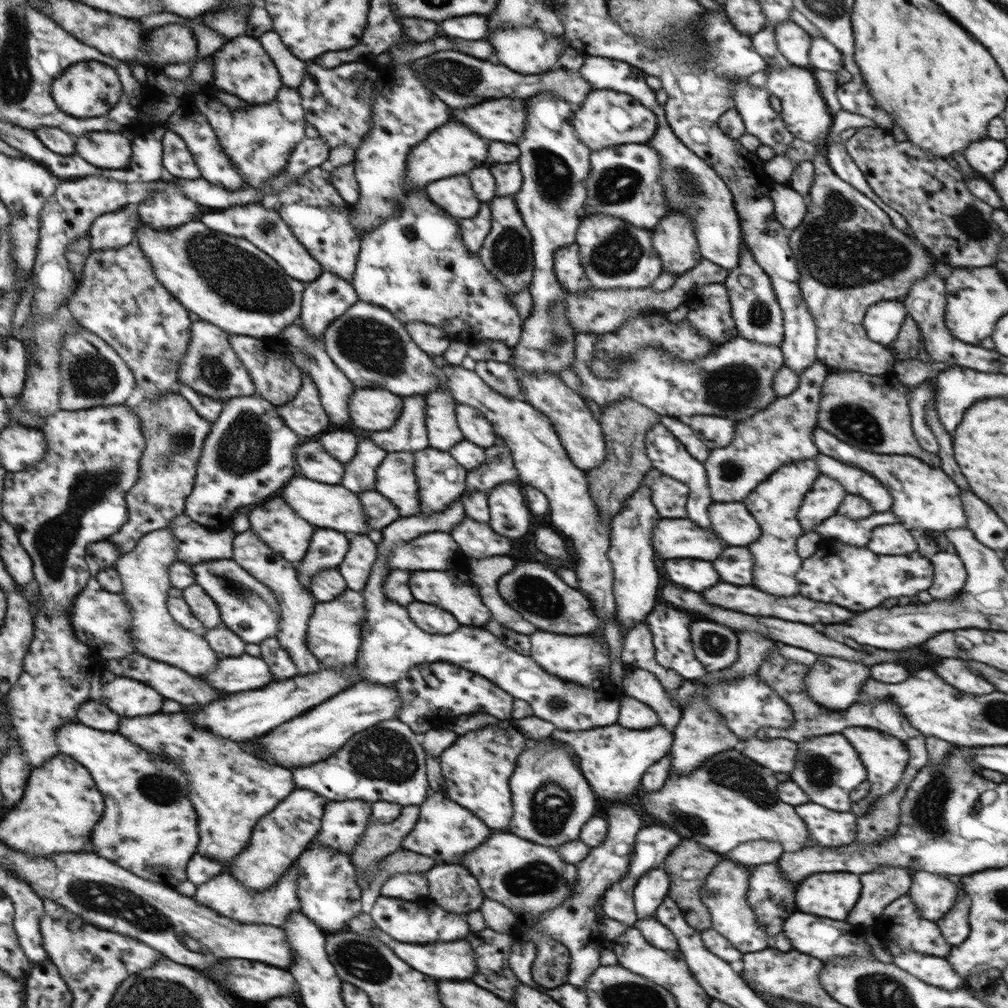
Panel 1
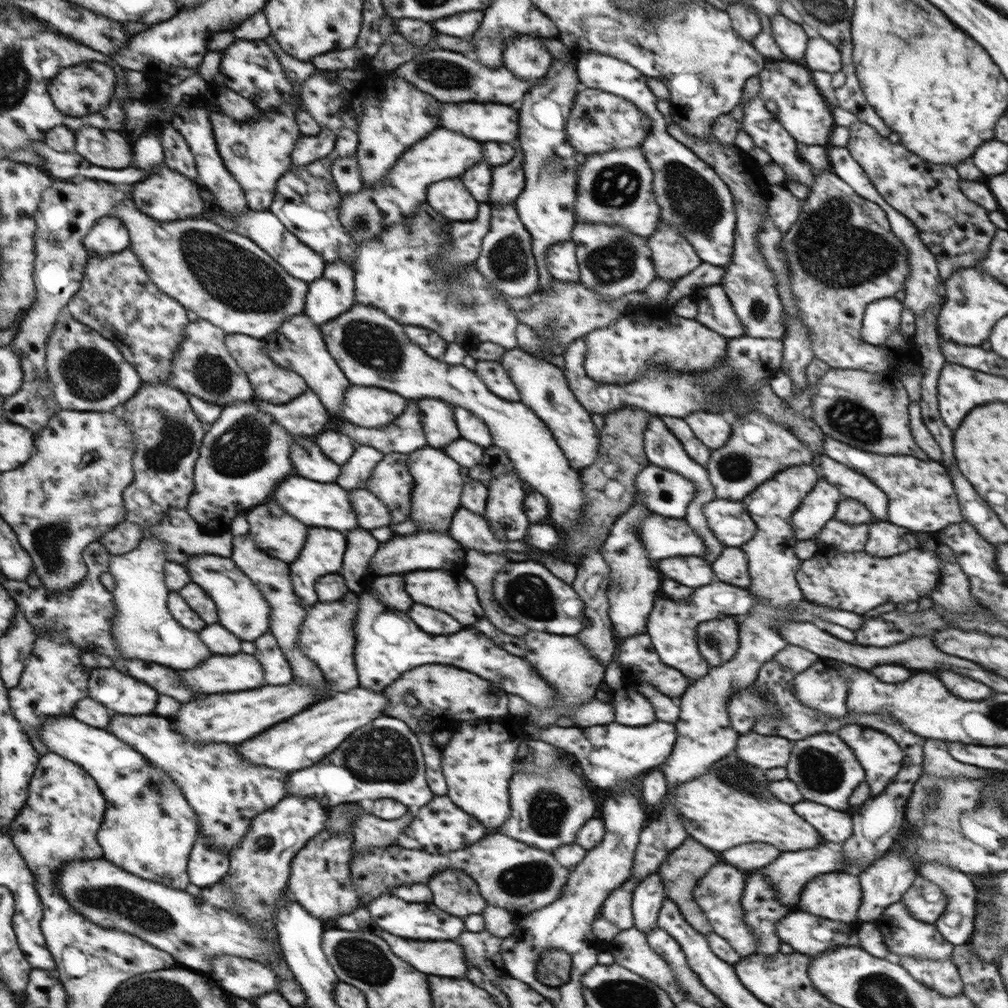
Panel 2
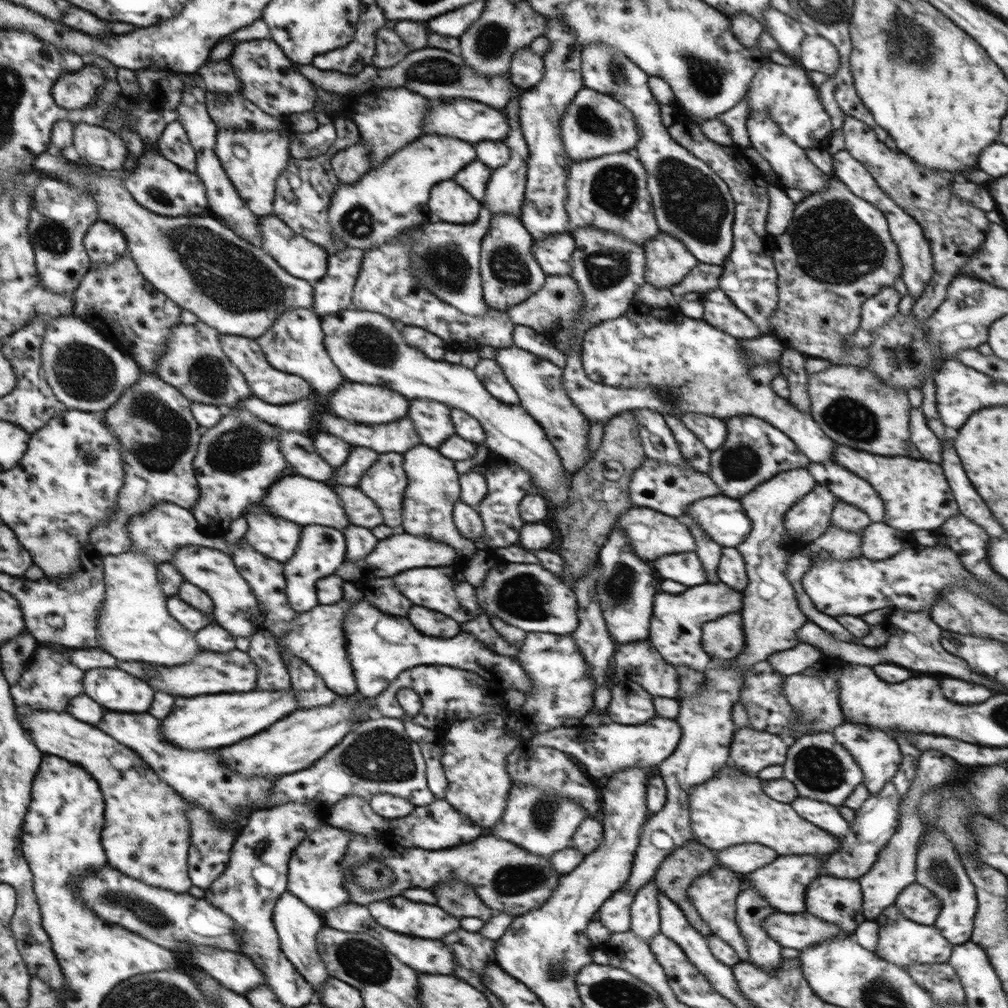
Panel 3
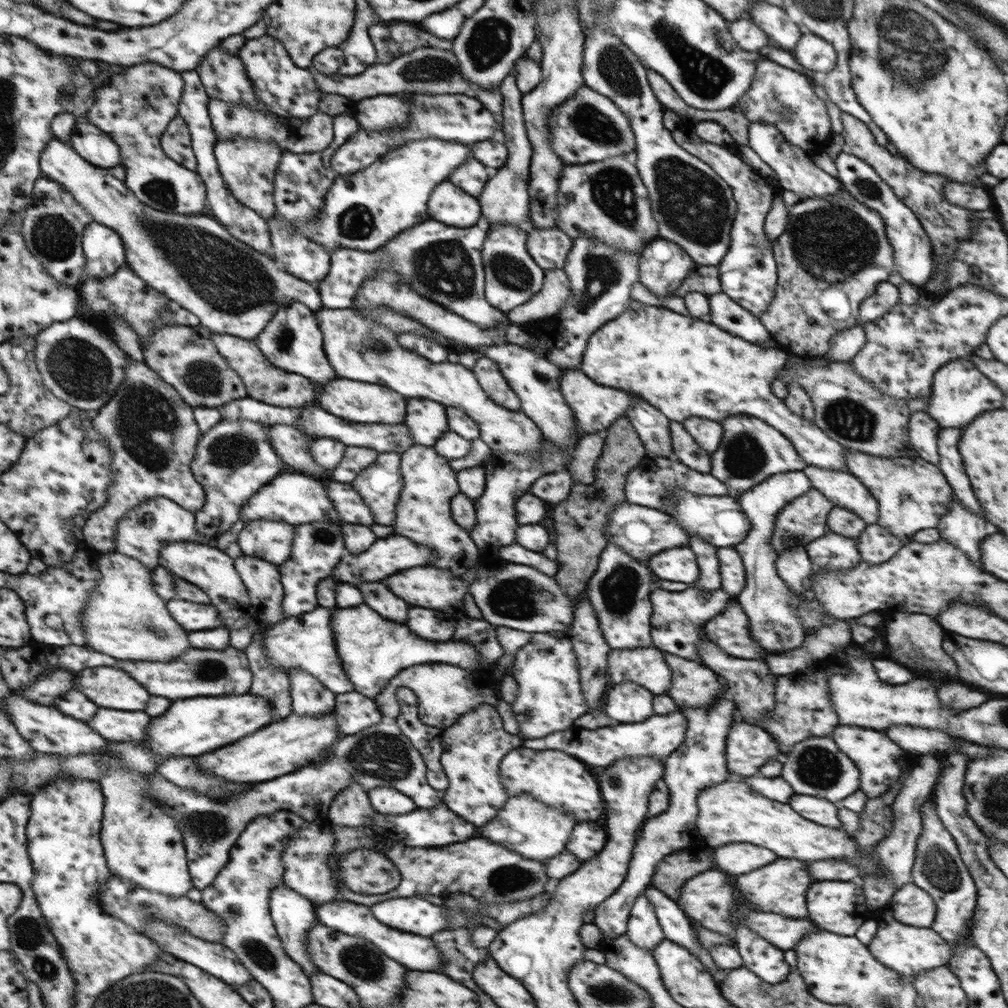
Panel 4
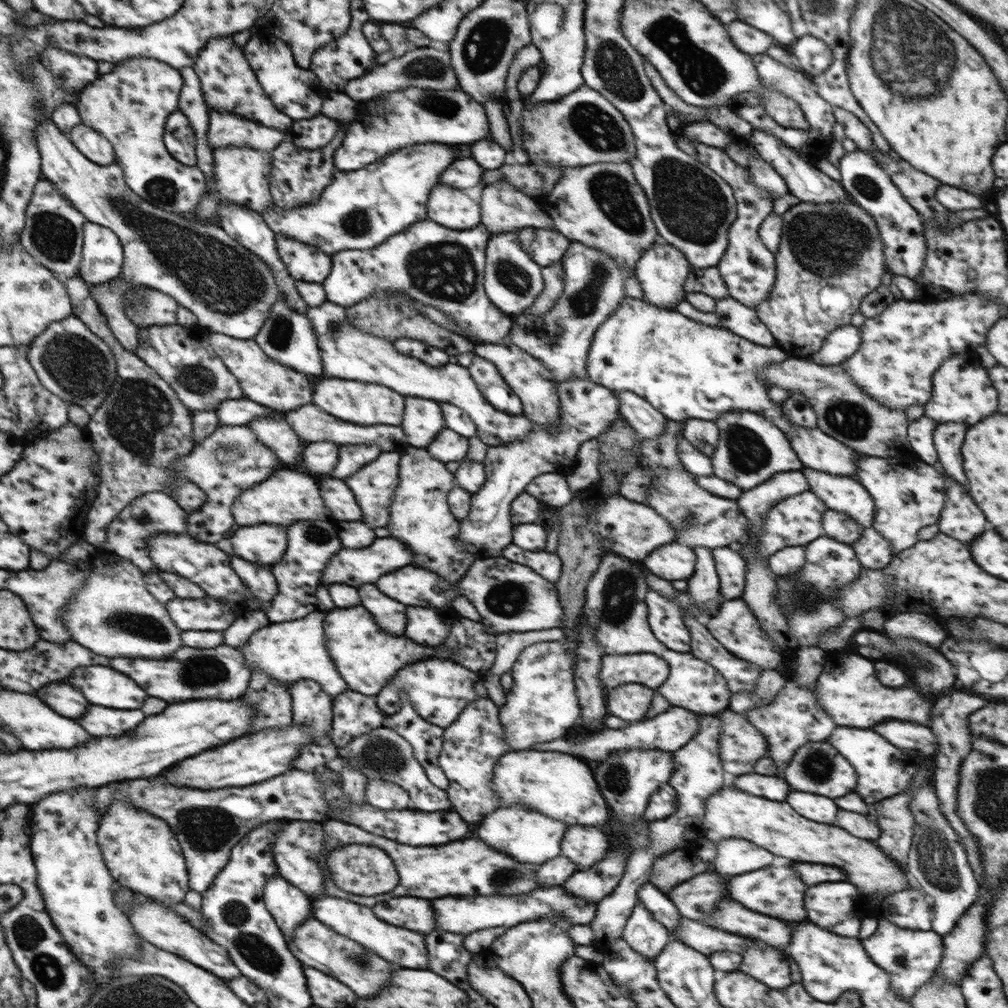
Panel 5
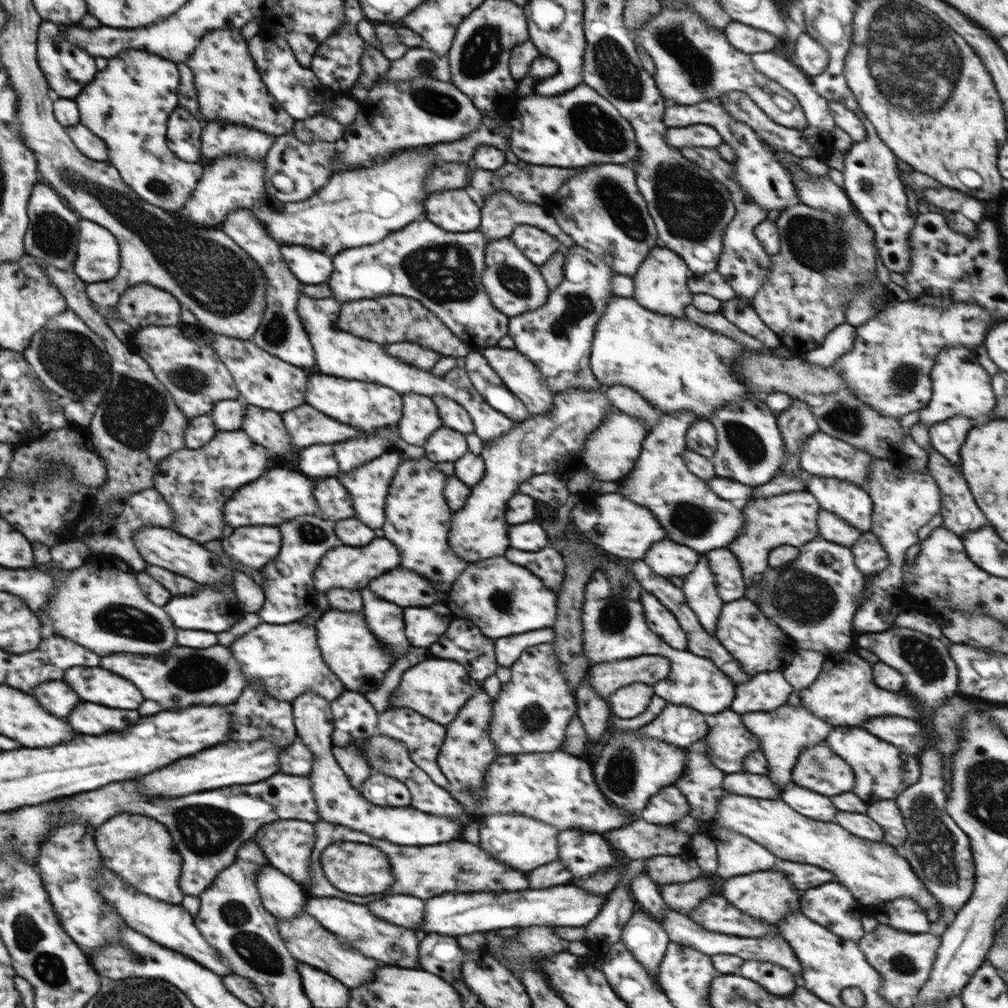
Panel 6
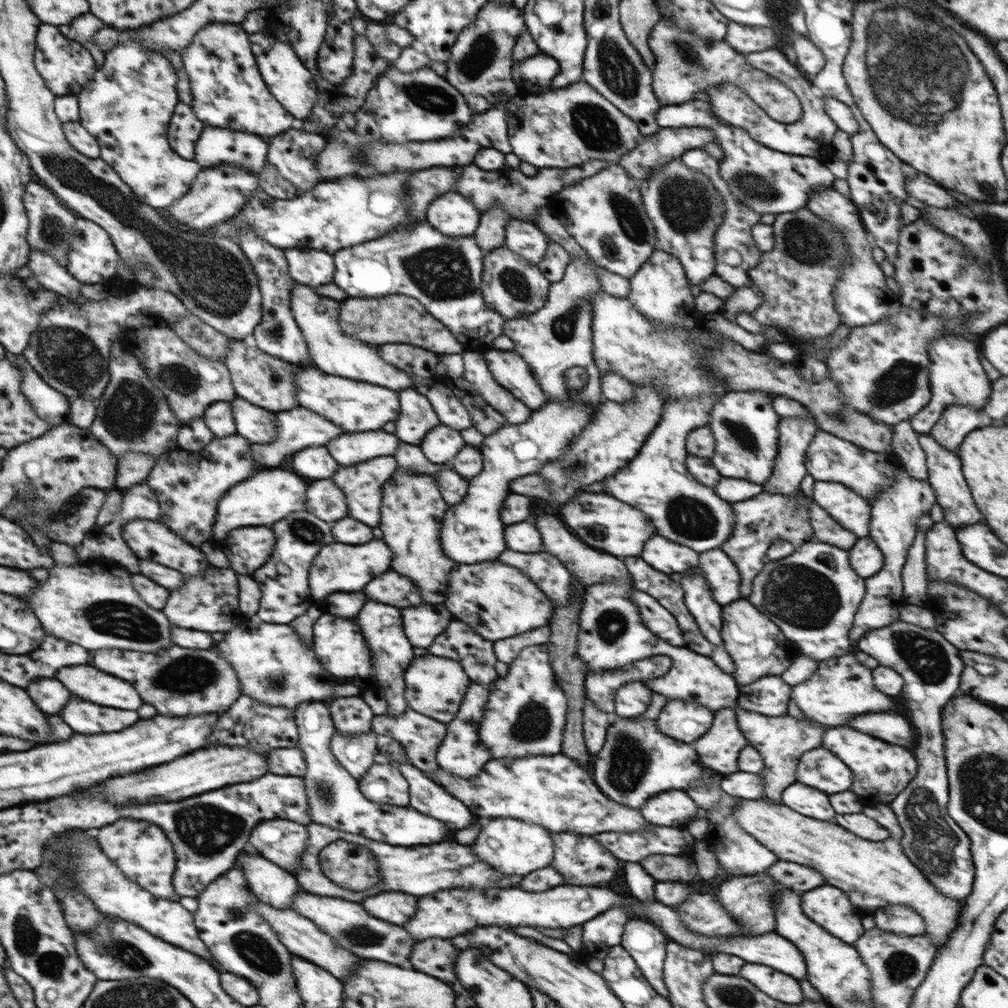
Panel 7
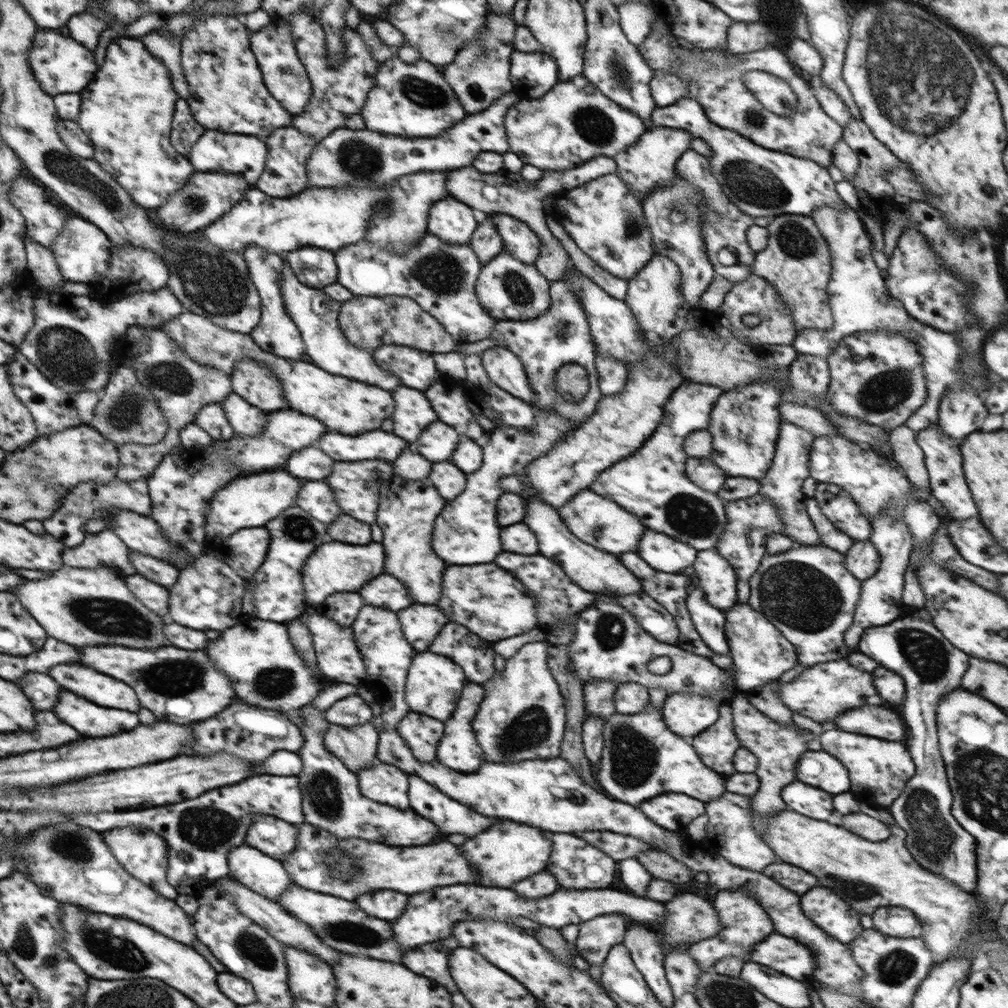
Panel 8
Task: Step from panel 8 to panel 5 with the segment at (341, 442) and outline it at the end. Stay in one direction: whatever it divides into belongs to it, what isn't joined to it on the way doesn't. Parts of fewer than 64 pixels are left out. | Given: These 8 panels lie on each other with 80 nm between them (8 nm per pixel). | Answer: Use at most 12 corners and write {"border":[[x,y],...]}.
{"border":[[340,446],[328,476],[344,480],[380,456],[378,446]]}

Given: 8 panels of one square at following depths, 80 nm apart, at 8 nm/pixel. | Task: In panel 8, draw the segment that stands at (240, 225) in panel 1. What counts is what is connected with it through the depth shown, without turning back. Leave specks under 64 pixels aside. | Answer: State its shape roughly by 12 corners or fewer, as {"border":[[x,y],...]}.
{"border":[[305,246],[283,254],[313,289],[337,282],[334,252]]}

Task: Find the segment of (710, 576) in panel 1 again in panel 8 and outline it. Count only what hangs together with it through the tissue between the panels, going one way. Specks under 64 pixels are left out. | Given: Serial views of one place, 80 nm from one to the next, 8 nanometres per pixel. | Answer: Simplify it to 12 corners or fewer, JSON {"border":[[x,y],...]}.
{"border":[[645,527],[639,556],[653,570],[674,574],[699,552],[687,542]]}

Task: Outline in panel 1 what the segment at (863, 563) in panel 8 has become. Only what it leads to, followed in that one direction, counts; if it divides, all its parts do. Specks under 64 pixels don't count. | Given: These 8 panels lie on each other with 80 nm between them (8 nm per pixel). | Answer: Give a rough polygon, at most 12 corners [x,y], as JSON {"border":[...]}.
{"border":[[902,523],[877,526],[866,549],[908,555],[918,543]]}

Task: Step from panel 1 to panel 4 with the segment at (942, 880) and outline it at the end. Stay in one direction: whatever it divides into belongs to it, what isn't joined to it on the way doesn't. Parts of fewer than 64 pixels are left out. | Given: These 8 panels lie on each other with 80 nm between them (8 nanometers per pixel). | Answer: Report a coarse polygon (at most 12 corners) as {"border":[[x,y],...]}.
{"border":[[913,882],[892,895],[898,922],[931,928],[933,898]]}

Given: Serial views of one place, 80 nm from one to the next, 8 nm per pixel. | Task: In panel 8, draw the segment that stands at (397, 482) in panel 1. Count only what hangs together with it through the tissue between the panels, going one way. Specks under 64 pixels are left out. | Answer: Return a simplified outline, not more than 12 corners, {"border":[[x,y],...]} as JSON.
{"border":[[387,460],[335,461],[325,478],[342,513],[376,522]]}

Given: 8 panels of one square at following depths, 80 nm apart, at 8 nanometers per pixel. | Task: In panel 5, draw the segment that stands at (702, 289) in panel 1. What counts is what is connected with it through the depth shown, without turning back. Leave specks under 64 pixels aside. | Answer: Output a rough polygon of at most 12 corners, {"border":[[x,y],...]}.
{"border":[[735,298],[716,299],[723,328],[753,344],[777,347],[754,309]]}

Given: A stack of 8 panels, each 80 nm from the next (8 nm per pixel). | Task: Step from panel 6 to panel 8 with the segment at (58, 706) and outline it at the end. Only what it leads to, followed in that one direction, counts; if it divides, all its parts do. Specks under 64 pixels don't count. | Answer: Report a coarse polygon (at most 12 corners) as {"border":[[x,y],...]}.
{"border":[[28,672],[20,686],[36,710],[58,702],[60,686],[48,674]]}

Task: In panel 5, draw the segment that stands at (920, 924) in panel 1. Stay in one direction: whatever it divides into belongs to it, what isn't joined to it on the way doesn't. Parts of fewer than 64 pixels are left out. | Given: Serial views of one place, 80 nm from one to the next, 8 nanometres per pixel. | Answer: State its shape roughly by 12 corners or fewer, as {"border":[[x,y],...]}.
{"border":[[879,918],[861,941],[910,1000],[943,959],[943,937]]}

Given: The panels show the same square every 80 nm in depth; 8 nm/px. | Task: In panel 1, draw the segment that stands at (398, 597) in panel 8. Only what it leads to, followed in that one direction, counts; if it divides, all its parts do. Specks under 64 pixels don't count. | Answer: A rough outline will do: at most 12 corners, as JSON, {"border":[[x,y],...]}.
{"border":[[462,572],[410,574],[416,600],[436,604],[460,625],[492,620],[478,588]]}

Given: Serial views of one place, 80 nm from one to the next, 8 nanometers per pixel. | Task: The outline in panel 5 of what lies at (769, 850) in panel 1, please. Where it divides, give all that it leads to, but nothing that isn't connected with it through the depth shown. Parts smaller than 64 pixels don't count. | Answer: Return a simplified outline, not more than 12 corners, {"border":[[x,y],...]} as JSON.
{"border":[[741,838],[716,844],[712,868],[738,876],[770,866],[774,855]]}

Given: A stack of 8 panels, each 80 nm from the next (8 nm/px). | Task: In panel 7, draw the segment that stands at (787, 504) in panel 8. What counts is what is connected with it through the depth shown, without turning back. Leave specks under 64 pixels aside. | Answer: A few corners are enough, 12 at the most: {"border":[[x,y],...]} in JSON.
{"border":[[781,417],[779,453],[764,491],[792,497],[808,474],[818,429],[810,417]]}

